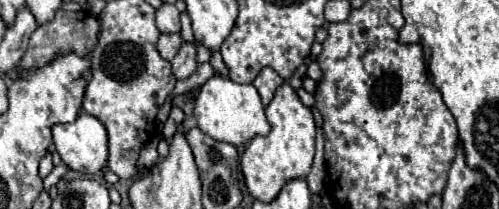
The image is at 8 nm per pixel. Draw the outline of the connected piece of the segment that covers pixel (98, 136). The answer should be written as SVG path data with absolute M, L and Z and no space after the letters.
M84 111L72 123L56 123L52 137L62 161L78 173L94 175L108 159L108 135L102 121Z

